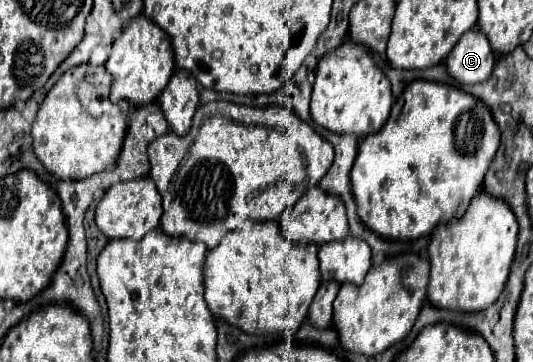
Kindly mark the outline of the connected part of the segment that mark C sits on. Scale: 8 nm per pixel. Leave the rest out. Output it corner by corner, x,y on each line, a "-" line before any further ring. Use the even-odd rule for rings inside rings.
471,28
461,36
455,48
445,58
447,72
461,84
477,84
491,76
495,54
479,28

